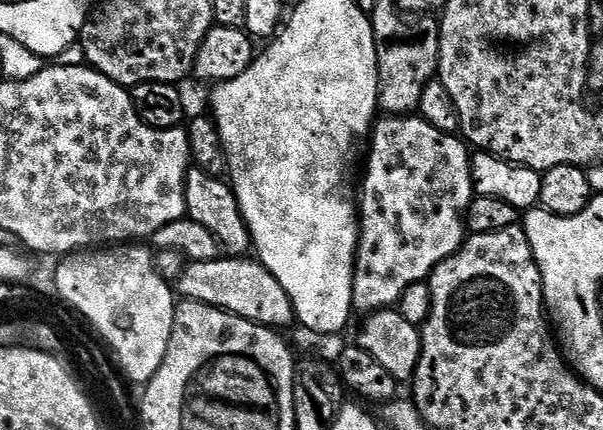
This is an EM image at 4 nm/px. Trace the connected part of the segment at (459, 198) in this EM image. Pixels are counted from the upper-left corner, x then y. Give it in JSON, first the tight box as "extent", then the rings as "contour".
{"extent":[352,132,476,316],"contour":[[[428,132],[429,134],[379,134],[372,133],[369,139],[369,149],[365,154],[365,170],[367,175],[361,178],[361,193],[357,198],[357,209],[359,211],[359,247],[355,253],[355,275],[353,276],[353,300],[352,307],[356,311],[360,310],[360,315],[366,316],[375,314],[378,310],[389,310],[398,307],[401,296],[407,288],[412,287],[418,282],[425,282],[430,279],[431,274],[449,256],[453,256],[463,247],[465,239],[468,237],[469,229],[465,221],[468,210],[476,197],[475,184],[471,175],[471,156],[472,151],[468,143],[464,141],[458,133],[438,133]]]}

